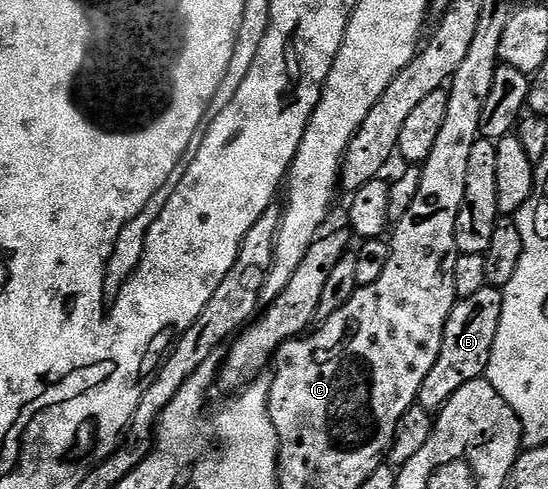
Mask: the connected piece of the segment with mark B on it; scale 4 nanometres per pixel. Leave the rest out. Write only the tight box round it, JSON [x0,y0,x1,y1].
[417,286,504,412]

